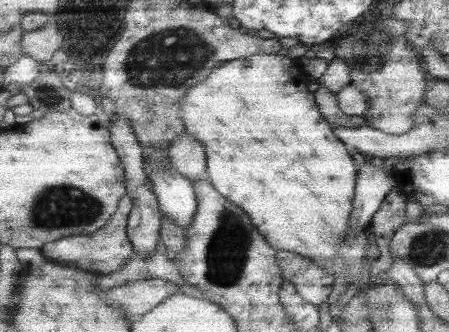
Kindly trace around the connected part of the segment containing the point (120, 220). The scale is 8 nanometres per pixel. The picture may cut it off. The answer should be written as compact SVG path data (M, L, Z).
M127 195L121 201L119 211L113 215L113 219L109 219L109 223L101 231L97 231L93 235L75 235L75 237L59 239L55 243L47 243L43 247L45 257L49 261L57 263L57 265L79 267L79 269L85 269L89 273L99 273L99 275L121 271L133 259L133 255L135 255L135 245L129 239L129 217L131 217L135 205L137 205L137 201Z

